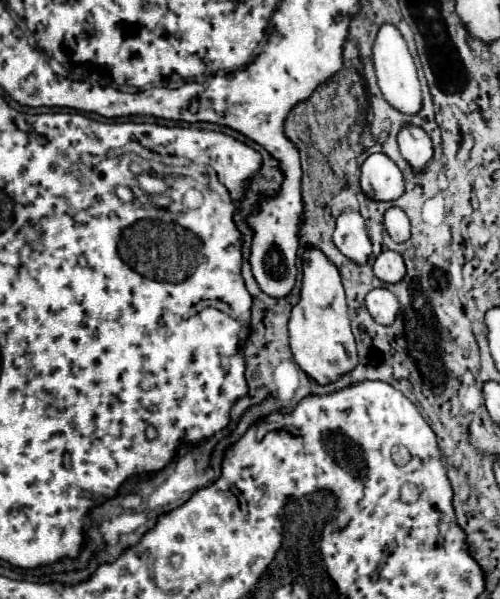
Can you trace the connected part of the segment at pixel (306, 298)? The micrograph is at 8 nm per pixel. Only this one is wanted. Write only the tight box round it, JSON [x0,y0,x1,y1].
[290,245,358,383]

